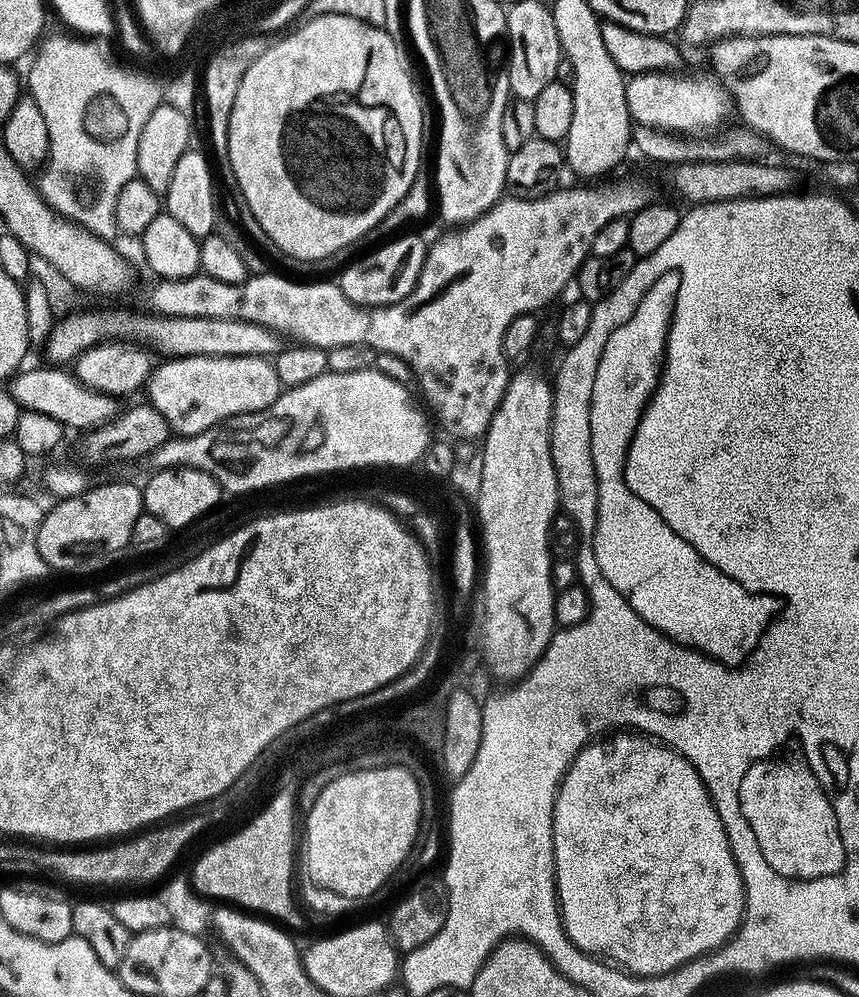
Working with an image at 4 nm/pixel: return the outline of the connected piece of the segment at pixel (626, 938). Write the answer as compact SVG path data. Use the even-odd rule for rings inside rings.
M624 730L593 739L572 760L560 789L556 791L556 805L552 815L552 841L556 863L556 899L560 902L560 917L568 937L583 952L603 958L623 971L642 976L663 976L709 952L727 944L744 918L744 879L732 853L722 818L694 766L683 754L644 734Z

